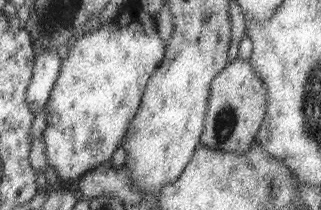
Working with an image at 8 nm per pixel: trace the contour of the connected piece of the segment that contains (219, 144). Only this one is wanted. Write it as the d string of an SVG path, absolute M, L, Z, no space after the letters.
M237 57L215 77L211 88L210 107L201 145L232 153L245 153L253 148L256 136L267 116L267 83L255 71L250 59Z

